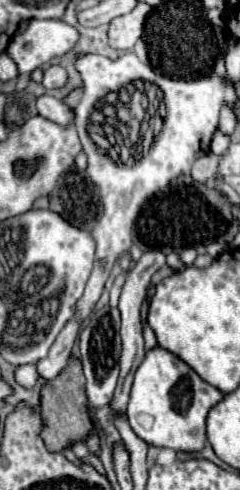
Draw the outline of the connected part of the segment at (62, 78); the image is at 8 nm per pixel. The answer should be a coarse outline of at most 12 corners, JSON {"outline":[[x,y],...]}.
{"outline":[[50,66],[44,74],[44,88],[62,88],[68,74],[62,66]]}

